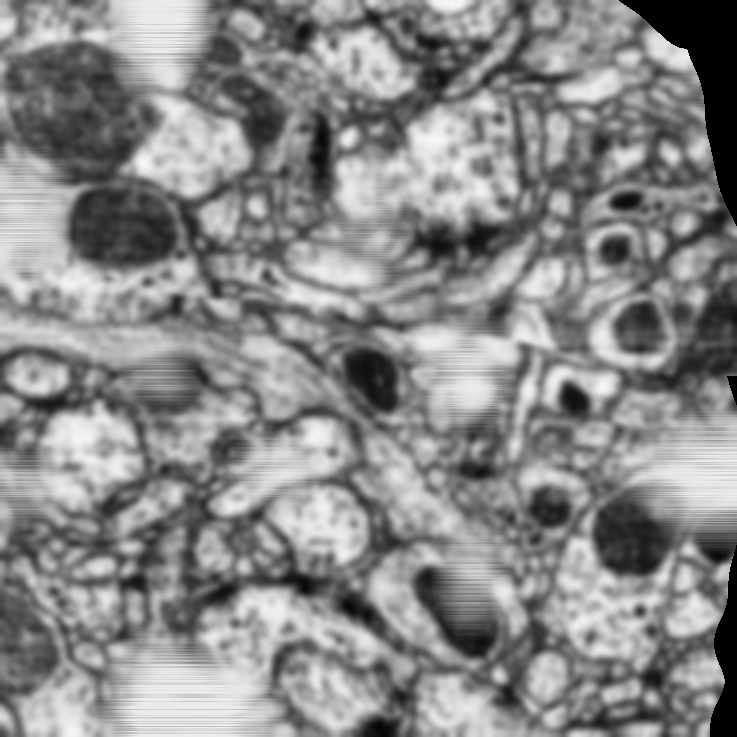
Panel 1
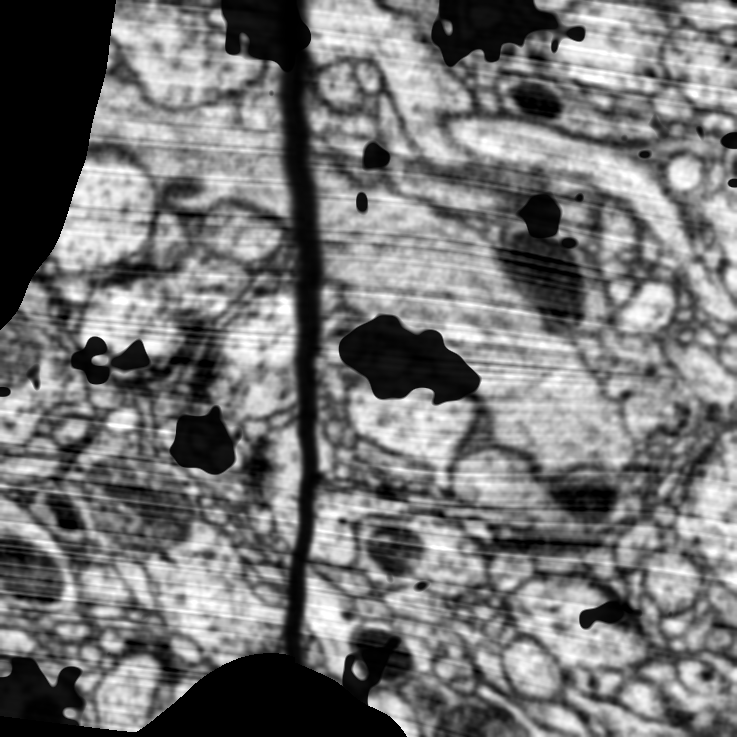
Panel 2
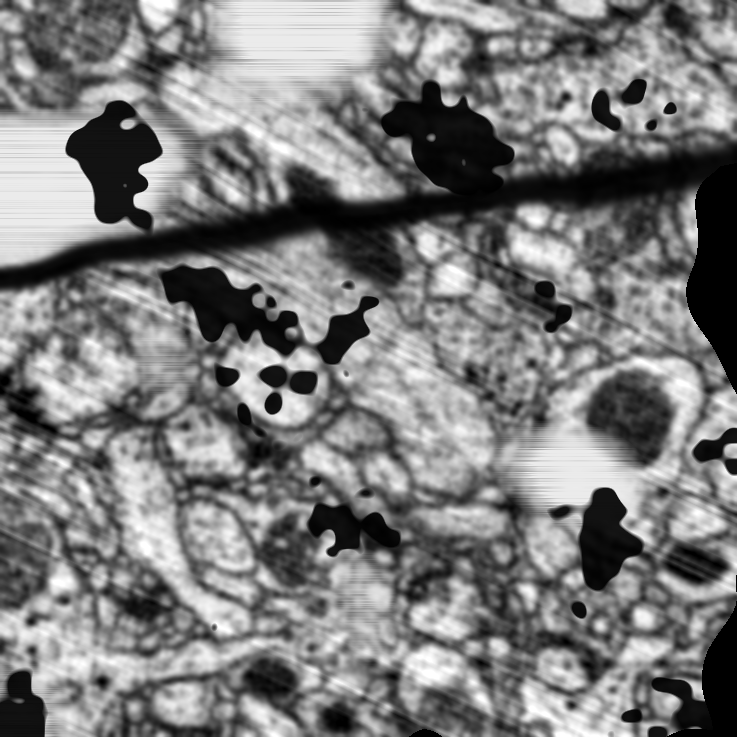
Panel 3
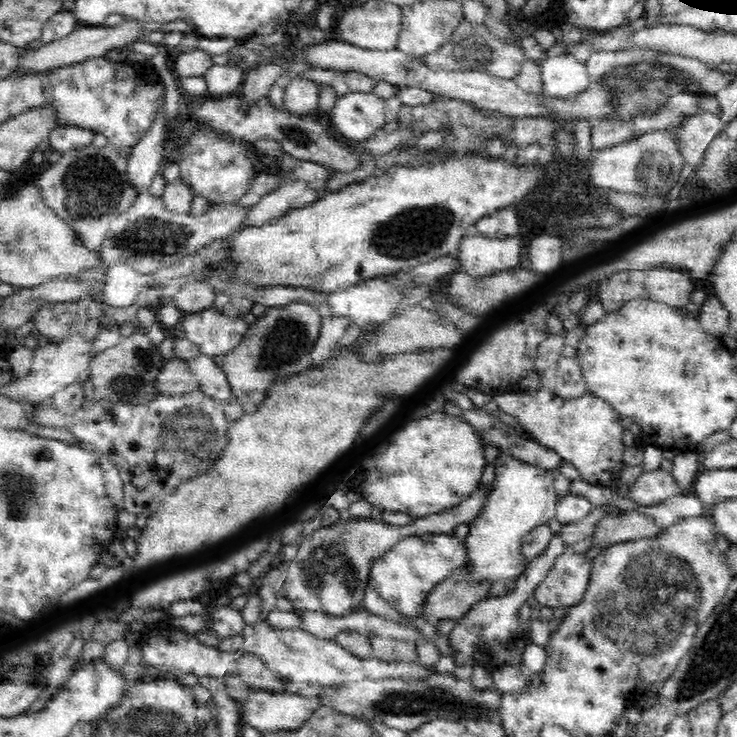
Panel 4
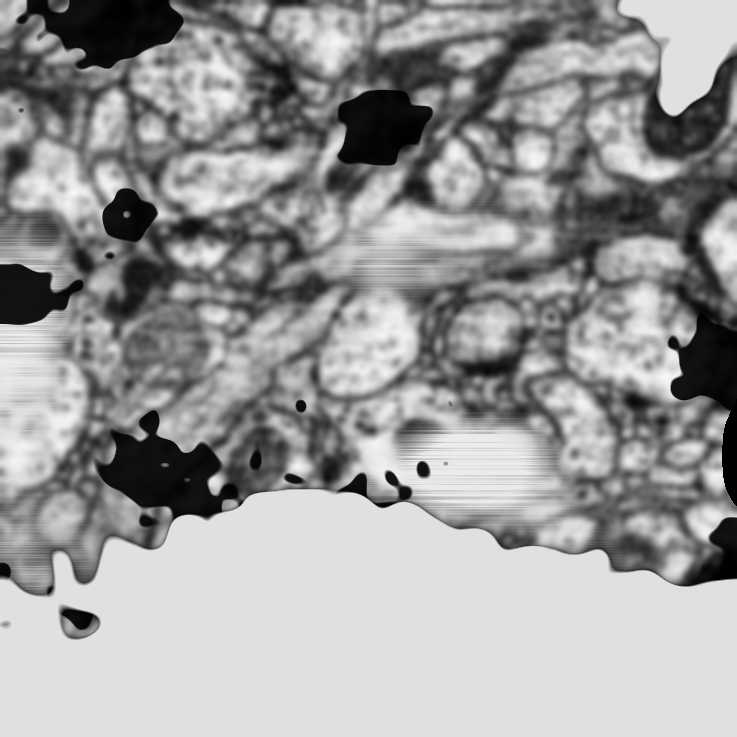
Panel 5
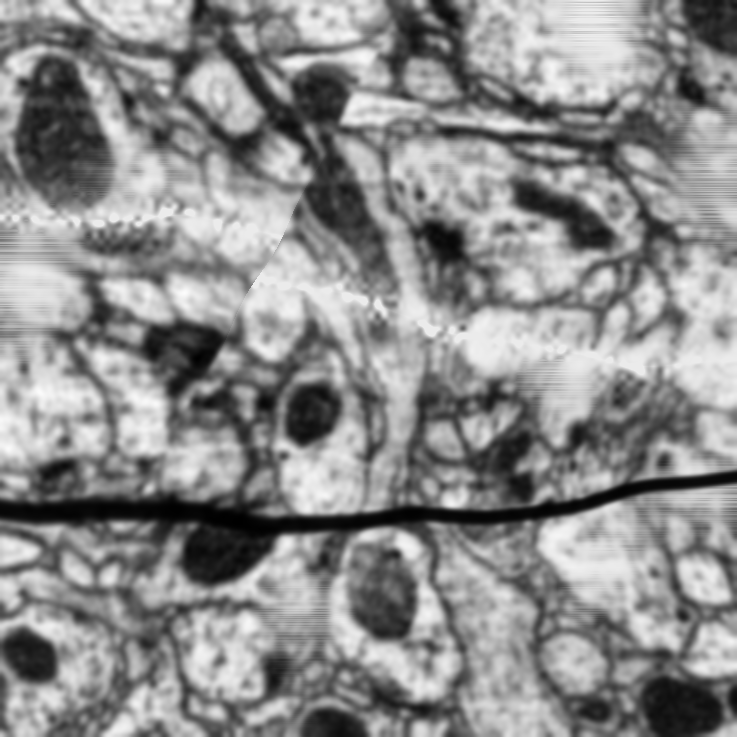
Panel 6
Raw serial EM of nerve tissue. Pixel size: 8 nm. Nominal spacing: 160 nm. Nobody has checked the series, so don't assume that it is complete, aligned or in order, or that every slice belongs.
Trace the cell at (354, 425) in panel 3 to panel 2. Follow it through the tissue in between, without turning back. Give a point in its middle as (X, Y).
(583, 506)

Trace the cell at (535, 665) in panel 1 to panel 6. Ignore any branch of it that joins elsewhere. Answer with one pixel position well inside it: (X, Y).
(575, 666)

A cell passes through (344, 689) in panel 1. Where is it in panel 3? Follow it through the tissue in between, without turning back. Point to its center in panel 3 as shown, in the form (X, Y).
(301, 547)

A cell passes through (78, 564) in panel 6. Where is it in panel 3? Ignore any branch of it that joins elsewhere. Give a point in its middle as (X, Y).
(61, 386)

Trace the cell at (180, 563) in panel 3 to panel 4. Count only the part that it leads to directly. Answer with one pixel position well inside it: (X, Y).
(524, 494)

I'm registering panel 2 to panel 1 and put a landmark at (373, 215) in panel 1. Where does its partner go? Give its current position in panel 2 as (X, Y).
(495, 84)

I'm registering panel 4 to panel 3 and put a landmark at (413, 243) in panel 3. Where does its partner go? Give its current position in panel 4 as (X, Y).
(235, 338)

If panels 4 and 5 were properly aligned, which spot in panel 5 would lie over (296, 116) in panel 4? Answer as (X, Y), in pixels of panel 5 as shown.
(277, 33)

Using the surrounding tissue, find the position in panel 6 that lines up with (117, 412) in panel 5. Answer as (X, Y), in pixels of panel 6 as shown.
(521, 560)

